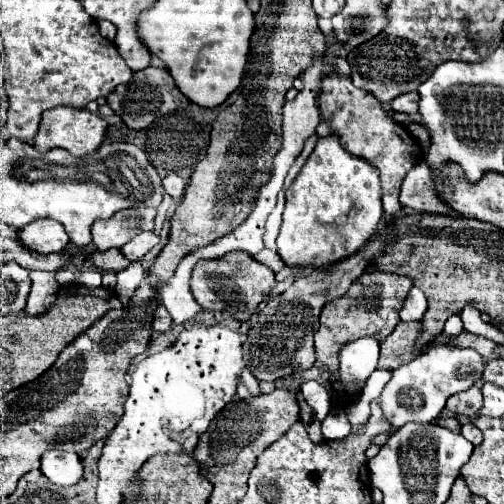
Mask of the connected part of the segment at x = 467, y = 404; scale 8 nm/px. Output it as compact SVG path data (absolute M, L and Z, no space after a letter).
M473 386L465 392L459 392L447 400L447 410L451 410L453 414L465 414L471 420L475 420L479 416L481 406L483 406L483 396L481 396L479 386Z

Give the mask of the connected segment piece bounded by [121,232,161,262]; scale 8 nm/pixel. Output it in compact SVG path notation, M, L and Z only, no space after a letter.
M141 232L131 242L127 242L121 248L121 252L123 252L123 256L127 260L135 262L135 260L141 260L147 252L151 252L159 242L161 242L161 238L157 234L153 234L153 232Z

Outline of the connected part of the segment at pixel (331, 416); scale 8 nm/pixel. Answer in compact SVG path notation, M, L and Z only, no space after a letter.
M331 410L321 424L325 440L341 440L351 432L351 424L343 410Z

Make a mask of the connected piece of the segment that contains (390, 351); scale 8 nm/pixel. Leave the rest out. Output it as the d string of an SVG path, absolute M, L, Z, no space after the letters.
M399 322L397 328L381 342L379 368L393 370L411 362L417 354L413 352L415 340L421 334L421 322Z

